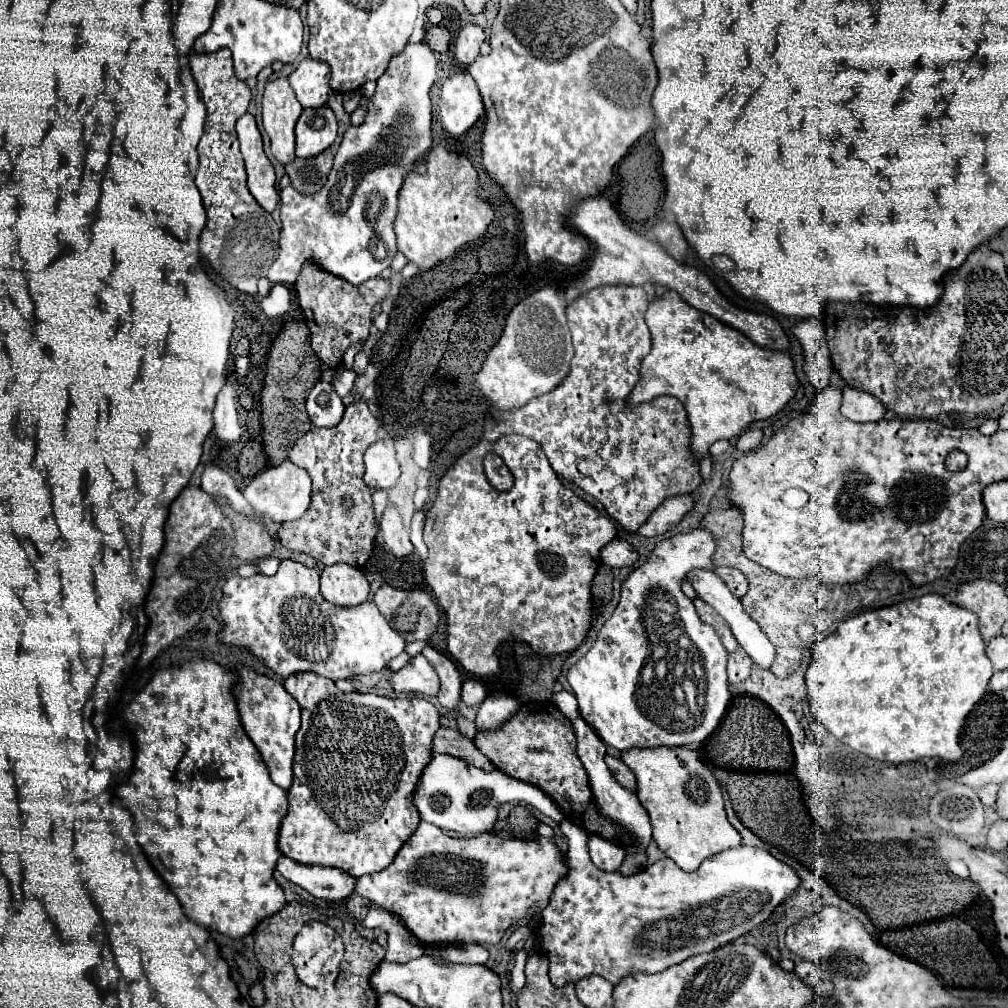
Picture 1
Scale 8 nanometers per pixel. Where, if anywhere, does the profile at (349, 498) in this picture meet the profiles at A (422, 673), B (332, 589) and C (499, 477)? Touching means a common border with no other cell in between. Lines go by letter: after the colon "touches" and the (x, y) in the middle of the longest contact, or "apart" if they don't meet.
A: apart
B: touches (344, 562)
C: apart

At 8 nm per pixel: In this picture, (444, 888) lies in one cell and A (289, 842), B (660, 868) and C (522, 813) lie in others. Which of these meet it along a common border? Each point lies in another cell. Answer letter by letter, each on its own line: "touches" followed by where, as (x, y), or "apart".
A: touches (393, 857)
B: touches (557, 884)
C: touches (524, 838)

